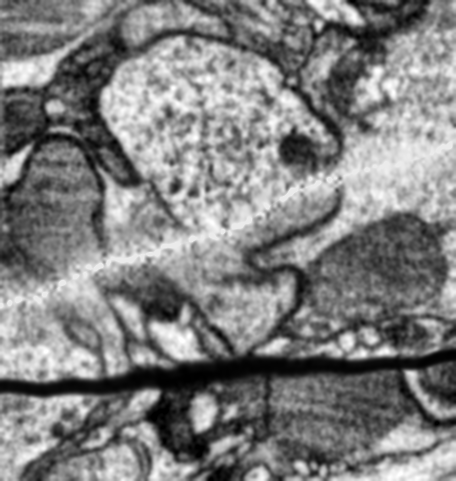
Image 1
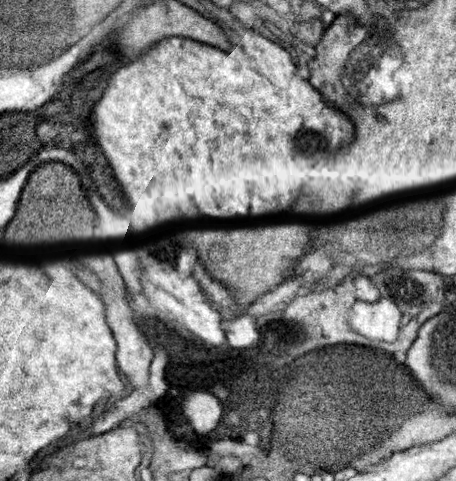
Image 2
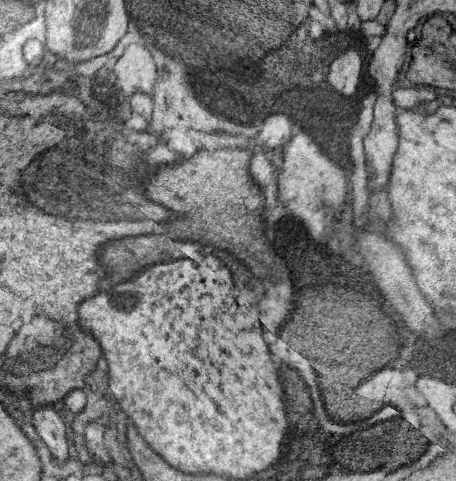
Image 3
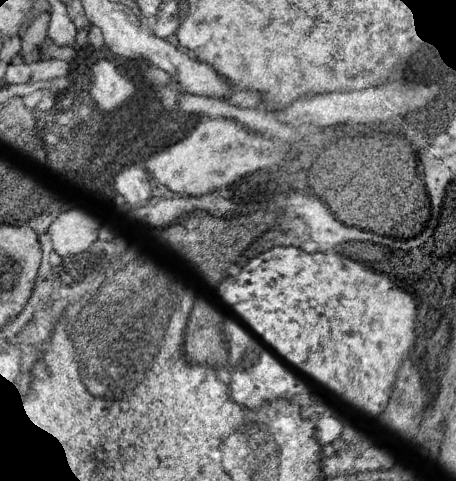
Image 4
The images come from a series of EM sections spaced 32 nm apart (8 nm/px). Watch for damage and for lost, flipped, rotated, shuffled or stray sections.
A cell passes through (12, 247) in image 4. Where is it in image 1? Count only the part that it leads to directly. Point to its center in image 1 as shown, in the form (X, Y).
(454, 369)

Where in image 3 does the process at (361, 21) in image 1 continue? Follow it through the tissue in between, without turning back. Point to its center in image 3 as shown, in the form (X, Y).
(51, 429)

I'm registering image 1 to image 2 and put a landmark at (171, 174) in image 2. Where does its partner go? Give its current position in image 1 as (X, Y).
(162, 175)

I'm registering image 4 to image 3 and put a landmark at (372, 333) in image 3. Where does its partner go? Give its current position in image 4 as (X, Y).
(376, 148)

